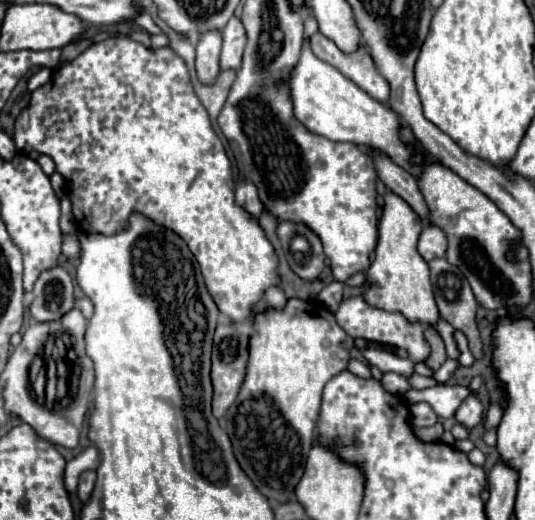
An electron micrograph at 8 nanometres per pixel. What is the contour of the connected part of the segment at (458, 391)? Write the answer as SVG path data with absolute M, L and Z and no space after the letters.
M437 385L437 387L429 387L429 389L411 389L411 403L429 403L433 407L433 411L439 417L451 417L455 415L457 407L471 395L471 387L461 387L461 385Z

